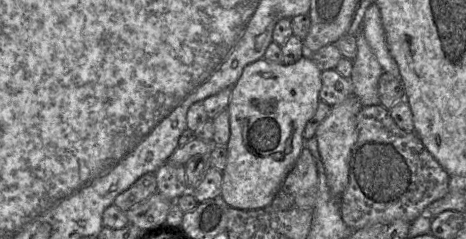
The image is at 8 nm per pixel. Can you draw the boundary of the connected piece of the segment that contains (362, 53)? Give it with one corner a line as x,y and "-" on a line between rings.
361,32
357,35
357,55
353,60
353,70
350,76
352,94
362,106
379,105
378,82
384,73
370,45

